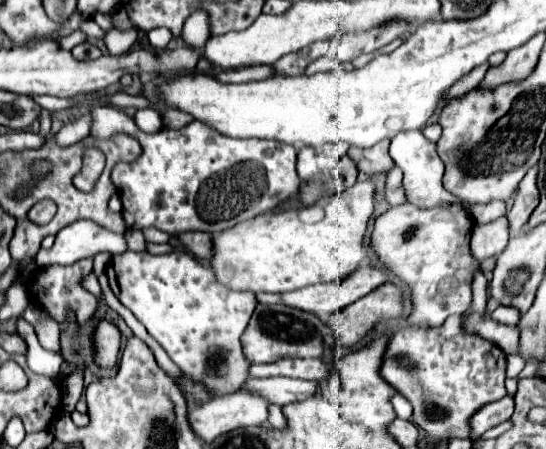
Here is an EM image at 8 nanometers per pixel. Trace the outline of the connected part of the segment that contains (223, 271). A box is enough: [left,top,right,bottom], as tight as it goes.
[210,182,374,294]

